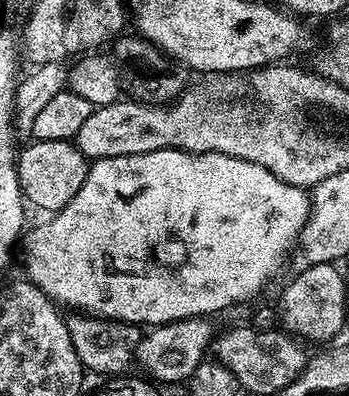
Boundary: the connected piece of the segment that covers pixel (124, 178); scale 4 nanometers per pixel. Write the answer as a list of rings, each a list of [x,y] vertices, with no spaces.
[[[164,148],[160,151],[152,151],[151,153],[129,153],[127,157],[100,157],[91,164],[88,175],[84,179],[84,187],[80,187],[80,191],[76,191],[76,195],[72,199],[72,203],[68,203],[64,208],[59,209],[53,214],[43,225],[38,225],[30,233],[30,254],[26,257],[26,273],[25,276],[40,290],[46,294],[51,301],[59,306],[67,305],[70,311],[81,311],[83,314],[103,318],[107,321],[123,321],[124,323],[132,323],[139,327],[153,327],[156,325],[167,325],[170,321],[179,321],[180,319],[188,319],[189,317],[205,317],[209,318],[210,313],[218,313],[221,309],[226,309],[229,305],[238,305],[241,301],[246,301],[249,297],[254,297],[266,284],[270,281],[270,276],[277,271],[281,265],[284,265],[284,259],[291,256],[292,250],[297,242],[300,231],[304,227],[304,223],[310,214],[310,193],[303,186],[293,185],[292,183],[284,183],[284,179],[280,179],[276,175],[272,175],[272,171],[268,171],[264,167],[260,167],[256,163],[248,163],[244,159],[236,159],[229,157],[223,153],[186,153],[182,149]]]

